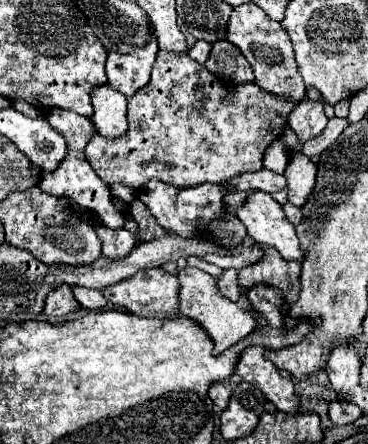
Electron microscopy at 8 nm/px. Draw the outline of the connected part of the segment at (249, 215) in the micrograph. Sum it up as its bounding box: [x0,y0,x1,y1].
[236,193,304,261]

